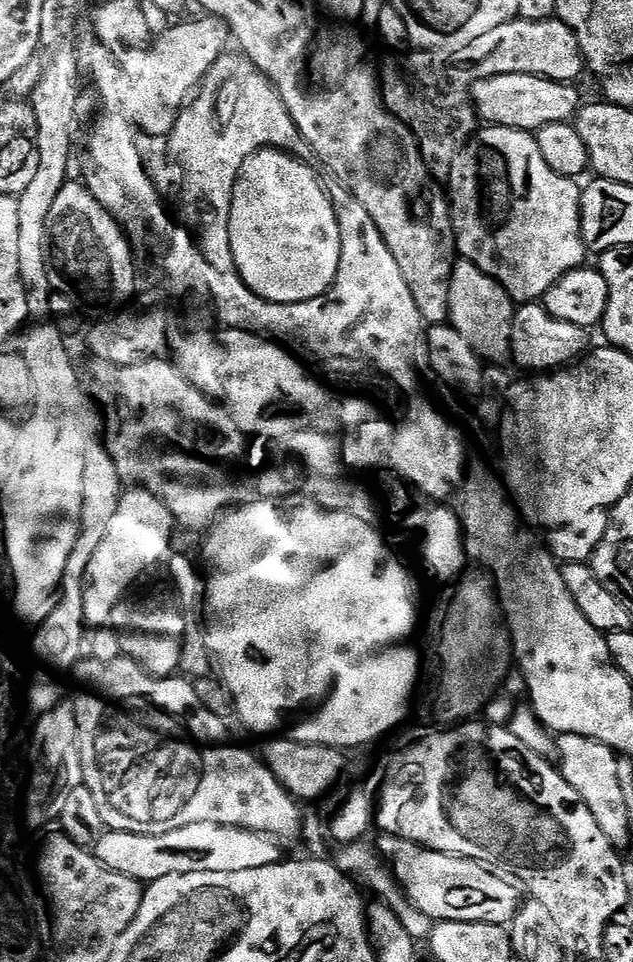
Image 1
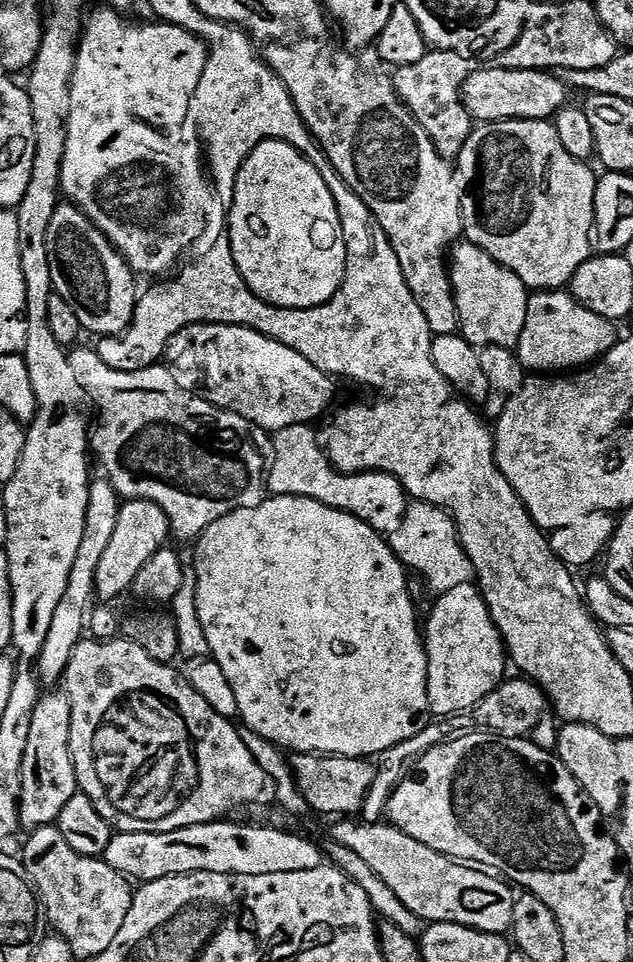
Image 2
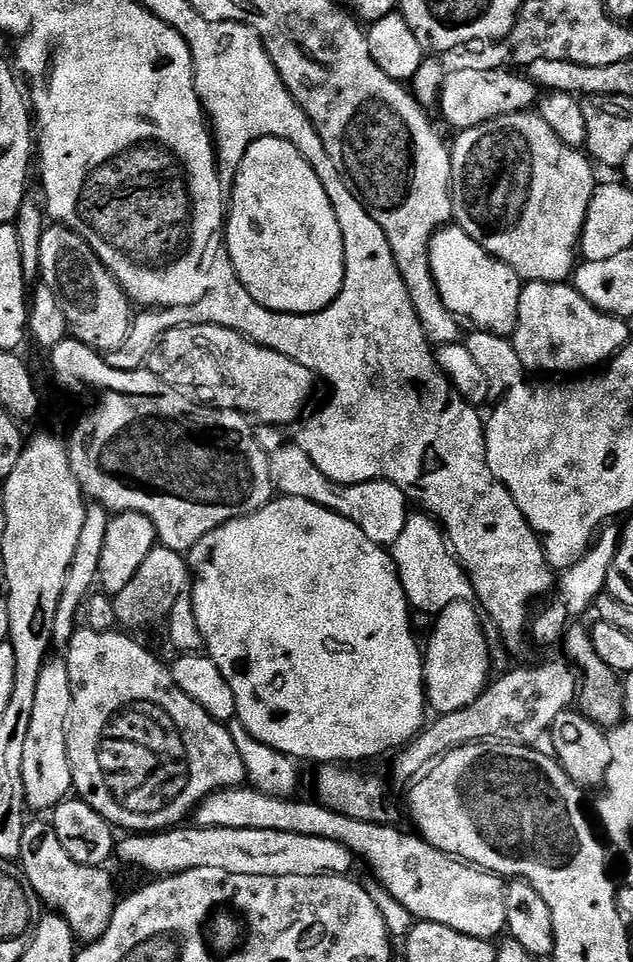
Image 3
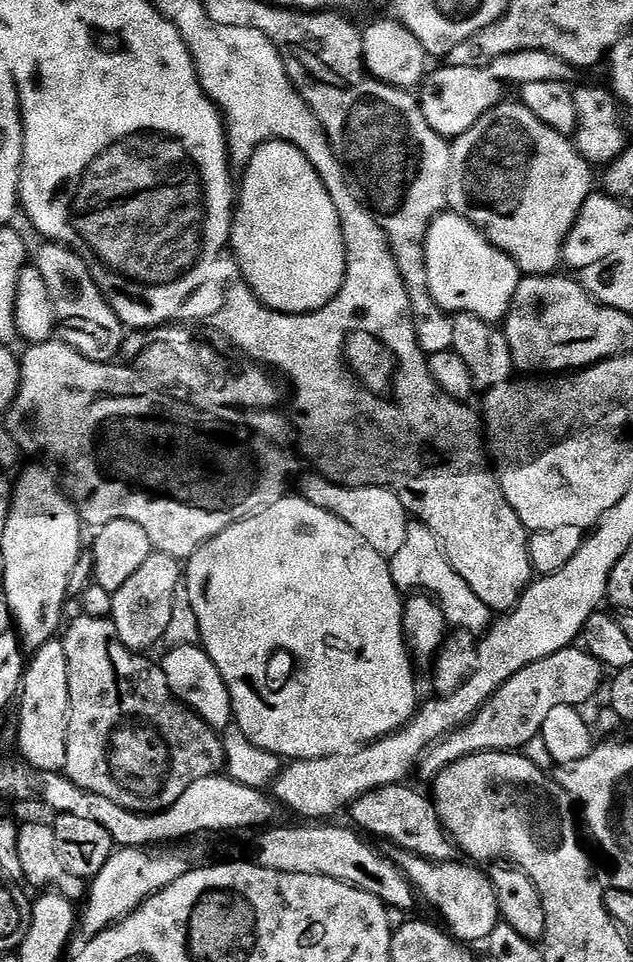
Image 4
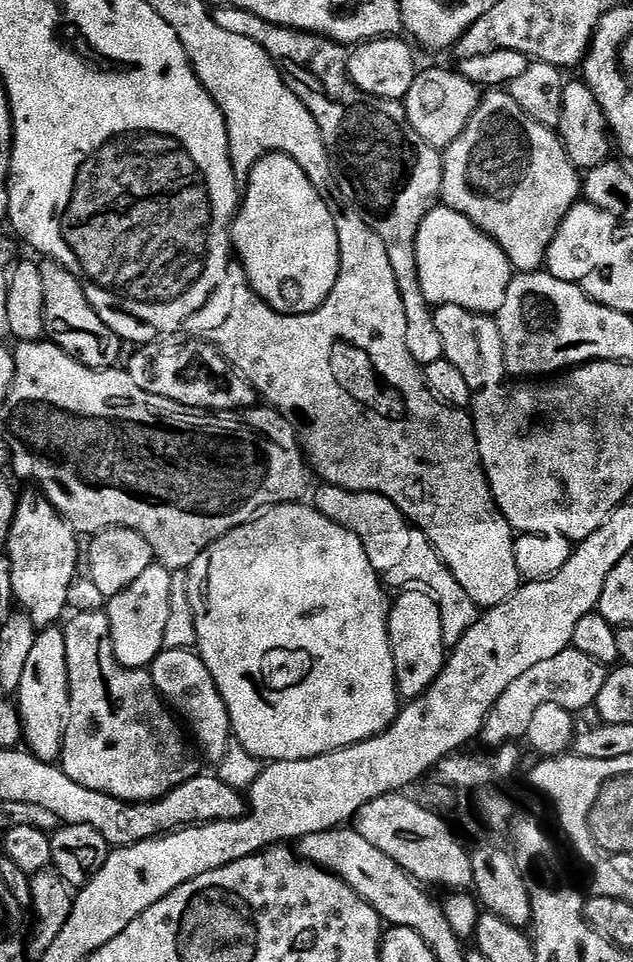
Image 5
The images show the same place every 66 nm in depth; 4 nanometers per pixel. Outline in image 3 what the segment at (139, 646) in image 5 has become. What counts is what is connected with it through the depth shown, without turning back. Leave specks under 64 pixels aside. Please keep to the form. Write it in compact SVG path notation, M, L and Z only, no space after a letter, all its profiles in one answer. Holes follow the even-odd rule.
M157 546L150 550L150 554L146 554L146 562L142 562L142 566L138 566L138 570L134 574L134 578L130 578L130 582L126 582L126 586L122 586L122 590L115 593L114 601L117 610L117 618L119 623L125 629L128 628L148 628L151 624L167 621L168 615L174 610L174 602L178 602L178 598L183 592L189 591L190 588L190 569L188 561L181 553L170 550L163 546Z

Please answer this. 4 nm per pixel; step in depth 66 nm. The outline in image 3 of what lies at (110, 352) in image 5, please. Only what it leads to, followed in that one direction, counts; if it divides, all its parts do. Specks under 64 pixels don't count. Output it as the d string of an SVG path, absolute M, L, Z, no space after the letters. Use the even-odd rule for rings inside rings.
M53 223L45 227L42 234L42 246L40 247L40 271L44 276L43 283L55 290L60 297L60 303L64 306L64 313L68 318L68 326L71 335L81 340L86 346L95 348L101 354L107 354L118 350L126 342L131 334L134 319L134 308L125 294L123 286L115 280L107 266L96 257L96 250L84 237L76 232L71 232L64 225Z

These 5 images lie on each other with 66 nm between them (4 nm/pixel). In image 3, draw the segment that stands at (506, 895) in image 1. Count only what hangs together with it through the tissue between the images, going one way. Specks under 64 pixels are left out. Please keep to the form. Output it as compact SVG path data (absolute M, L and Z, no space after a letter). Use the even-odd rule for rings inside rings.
M241 786L239 788L222 788L218 792L211 792L199 806L197 806L194 813L194 824L198 828L229 828L230 830L278 830L279 832L285 832L286 834L306 834L307 836L313 836L314 838L330 838L331 840L337 840L340 844L345 844L348 849L352 851L353 857L365 860L366 863L372 867L371 875L375 879L380 881L380 884L386 891L390 893L392 897L398 902L402 902L402 906L406 906L406 910L410 910L410 914L417 921L427 922L430 924L441 924L442 926L450 926L450 930L458 930L462 934L467 936L473 936L474 938L482 938L483 940L492 940L496 938L499 932L505 931L508 919L506 918L506 894L504 889L506 887L505 881L501 877L497 876L494 872L486 872L483 868L477 868L473 865L464 863L463 860L457 860L455 856L448 856L444 852L439 852L434 846L430 846L419 835L411 834L407 836L406 833L400 829L400 826L389 826L387 824L373 824L370 820L355 820L349 816L343 816L341 812L335 812L329 808L325 808L323 804L319 802L311 802L307 804L306 801L300 800L300 798L293 799L280 799L278 797L270 797L265 793L258 792L251 786Z

